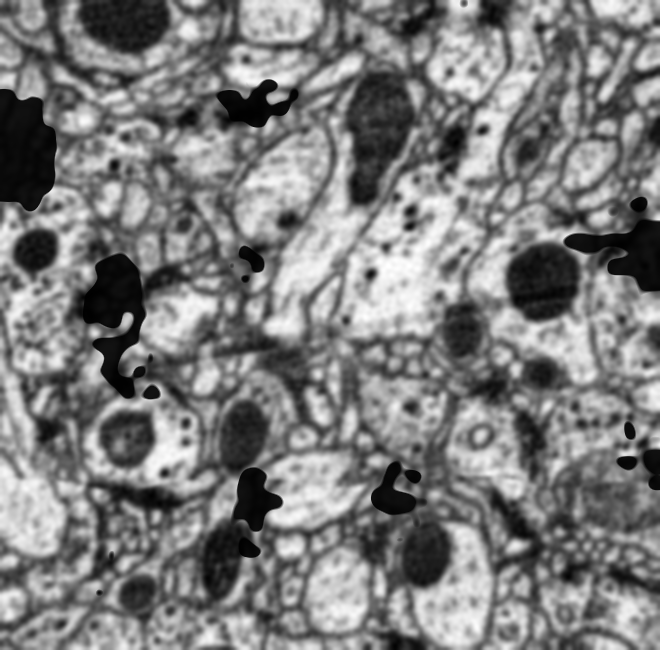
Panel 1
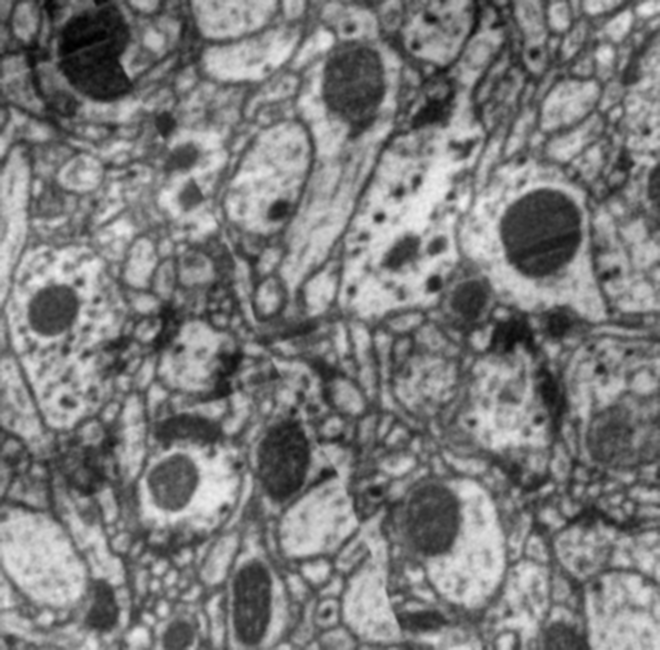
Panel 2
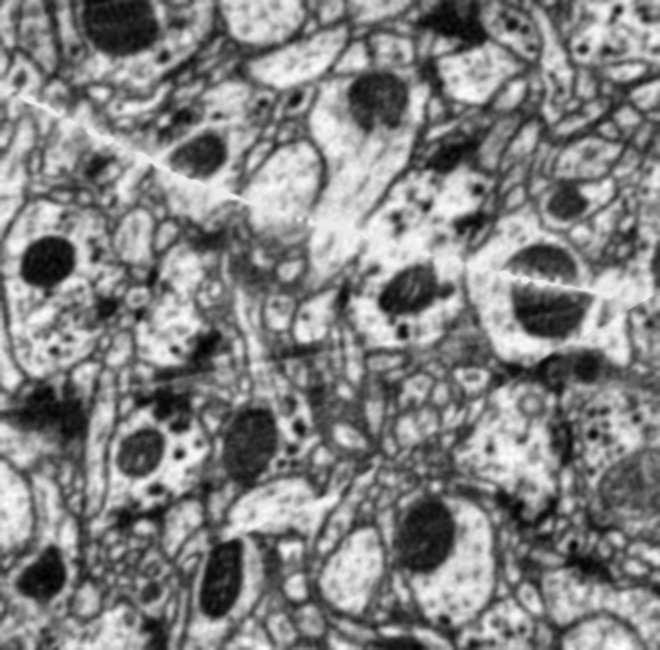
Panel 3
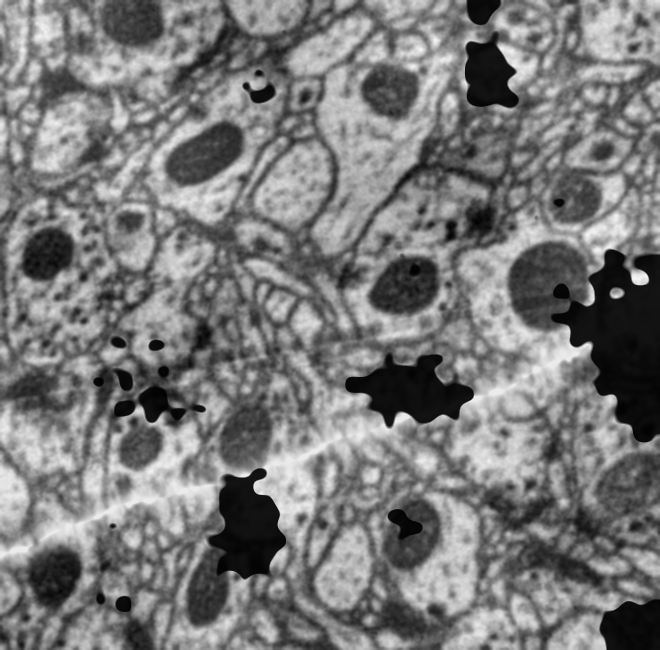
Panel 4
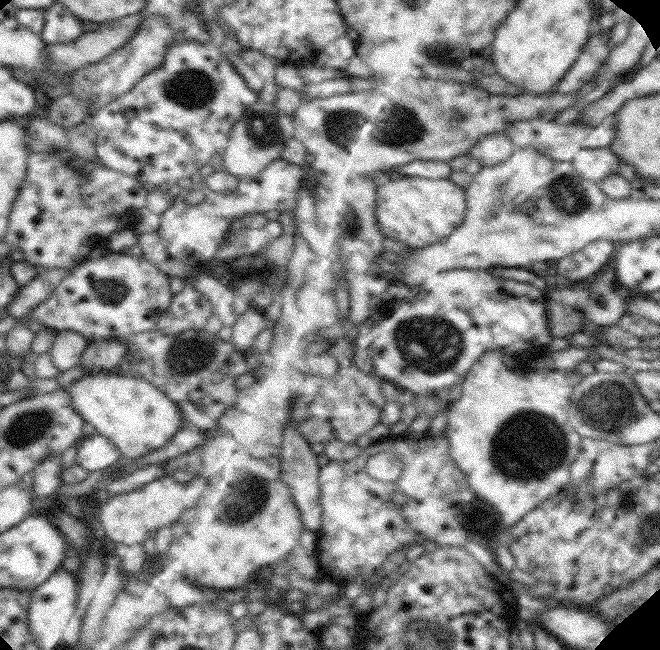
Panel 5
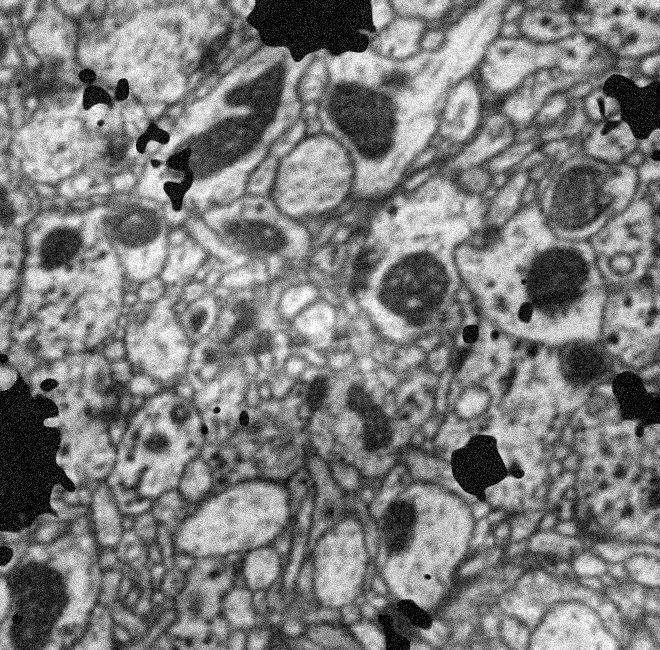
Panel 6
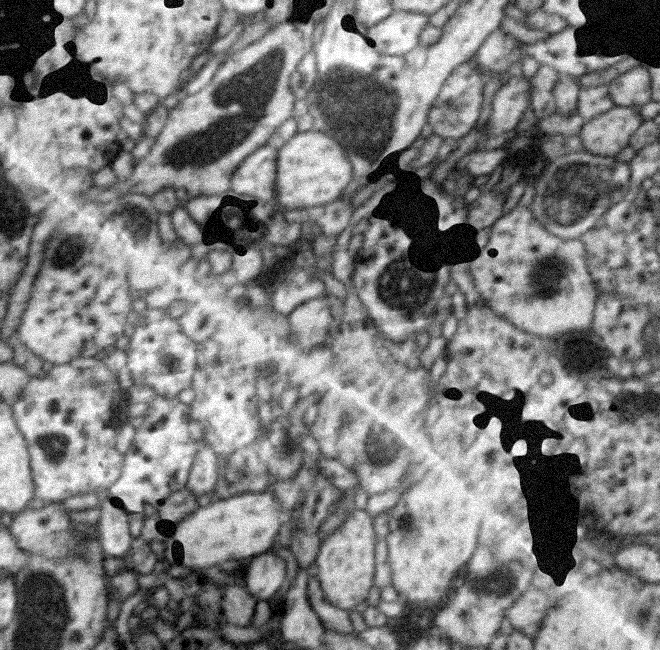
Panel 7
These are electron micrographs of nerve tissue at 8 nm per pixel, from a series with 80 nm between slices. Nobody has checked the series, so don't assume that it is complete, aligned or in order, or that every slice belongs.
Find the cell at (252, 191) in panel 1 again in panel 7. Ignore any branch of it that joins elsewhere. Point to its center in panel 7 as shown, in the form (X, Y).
(313, 169)

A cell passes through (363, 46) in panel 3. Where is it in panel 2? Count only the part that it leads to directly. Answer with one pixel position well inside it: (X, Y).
(322, 40)

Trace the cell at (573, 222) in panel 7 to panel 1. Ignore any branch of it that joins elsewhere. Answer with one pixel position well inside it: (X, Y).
(608, 190)

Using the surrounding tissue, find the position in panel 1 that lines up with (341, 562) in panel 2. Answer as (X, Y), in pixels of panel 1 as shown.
(314, 546)

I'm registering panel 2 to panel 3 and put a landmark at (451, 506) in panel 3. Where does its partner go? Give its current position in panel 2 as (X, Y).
(449, 480)

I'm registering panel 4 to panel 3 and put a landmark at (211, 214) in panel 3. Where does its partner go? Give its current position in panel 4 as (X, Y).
(208, 208)

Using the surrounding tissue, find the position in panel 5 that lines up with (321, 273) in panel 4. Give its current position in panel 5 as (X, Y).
(368, 287)

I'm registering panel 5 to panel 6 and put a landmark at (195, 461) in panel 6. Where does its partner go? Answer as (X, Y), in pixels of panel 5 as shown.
(127, 334)

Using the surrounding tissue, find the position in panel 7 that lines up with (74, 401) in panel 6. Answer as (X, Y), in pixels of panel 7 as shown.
(80, 406)

